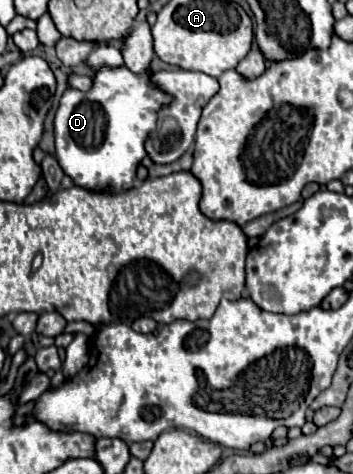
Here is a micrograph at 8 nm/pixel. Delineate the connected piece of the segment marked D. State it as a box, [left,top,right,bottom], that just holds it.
[54,65,172,193]

